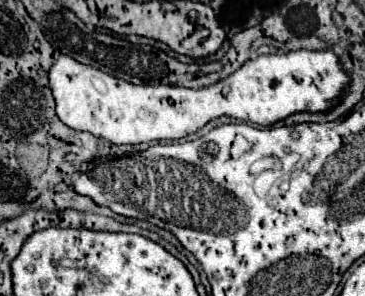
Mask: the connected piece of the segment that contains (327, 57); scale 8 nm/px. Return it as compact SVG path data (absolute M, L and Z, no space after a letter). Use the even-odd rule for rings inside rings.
M304 49L284 55L258 55L226 79L202 89L132 85L100 69L82 65L68 55L60 55L50 67L50 87L60 121L76 131L90 131L116 145L182 139L220 115L256 125L272 125L296 111L326 111L340 101L346 83L348 75L332 51Z

